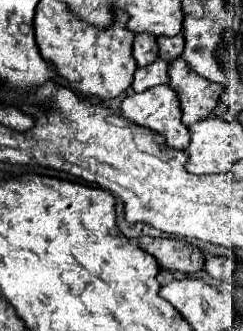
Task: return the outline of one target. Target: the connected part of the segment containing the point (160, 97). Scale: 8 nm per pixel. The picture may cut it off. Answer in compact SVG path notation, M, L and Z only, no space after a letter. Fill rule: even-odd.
M159 85L123 99L121 115L137 125L149 127L167 139L167 145L185 151L189 147L189 129L181 123L177 93L169 85Z

